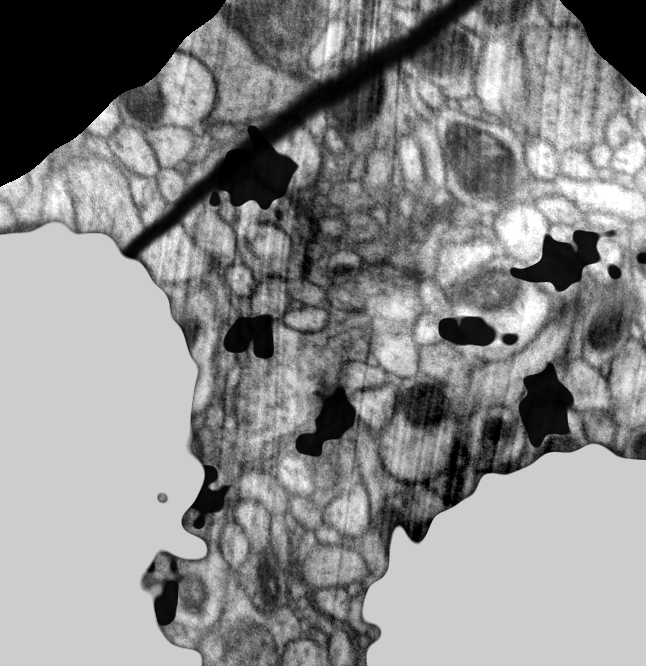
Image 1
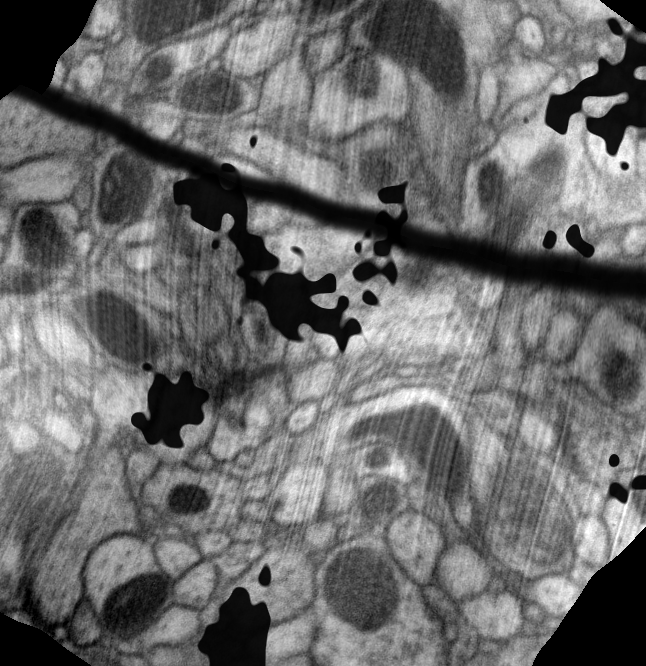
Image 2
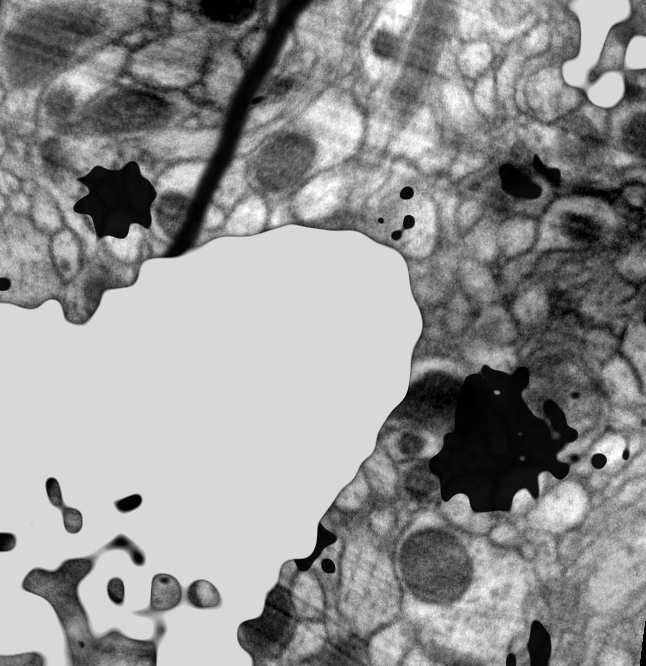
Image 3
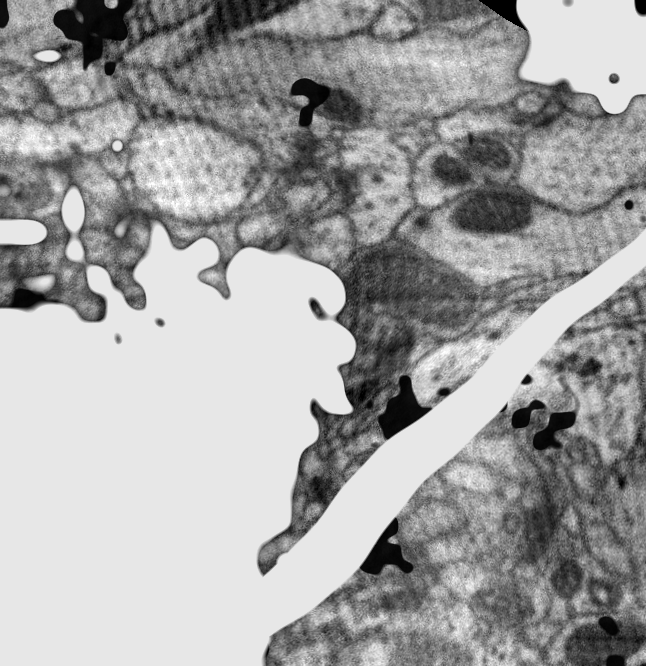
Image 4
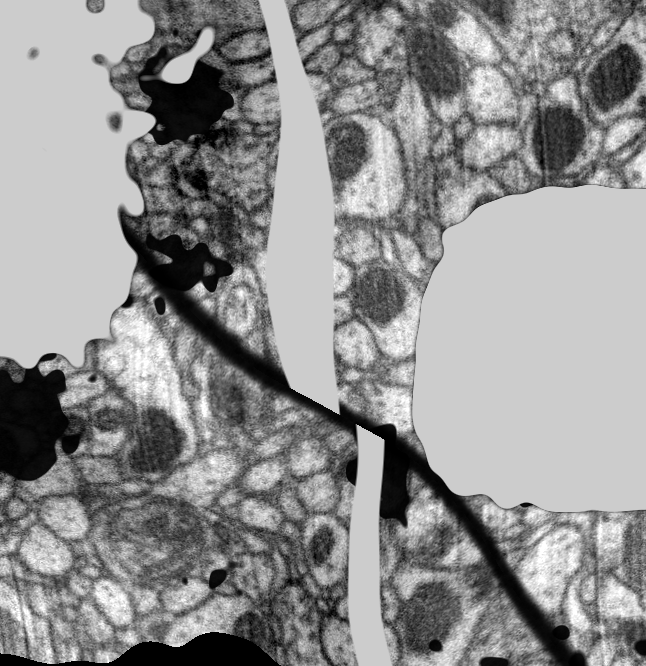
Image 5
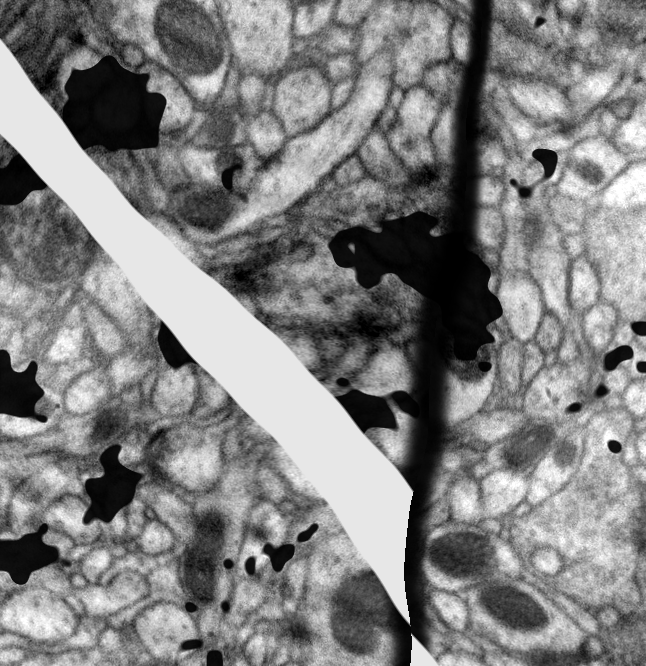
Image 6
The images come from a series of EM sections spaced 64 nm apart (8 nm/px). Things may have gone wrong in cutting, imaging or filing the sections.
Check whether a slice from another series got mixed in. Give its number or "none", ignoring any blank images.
4

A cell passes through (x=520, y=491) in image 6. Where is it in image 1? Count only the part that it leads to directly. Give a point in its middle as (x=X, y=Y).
(x=636, y=395)

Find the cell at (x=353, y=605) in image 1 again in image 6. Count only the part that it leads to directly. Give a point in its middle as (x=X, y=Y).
(x=158, y=539)

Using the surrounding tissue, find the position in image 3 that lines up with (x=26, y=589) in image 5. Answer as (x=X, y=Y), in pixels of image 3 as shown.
(x=598, y=529)

